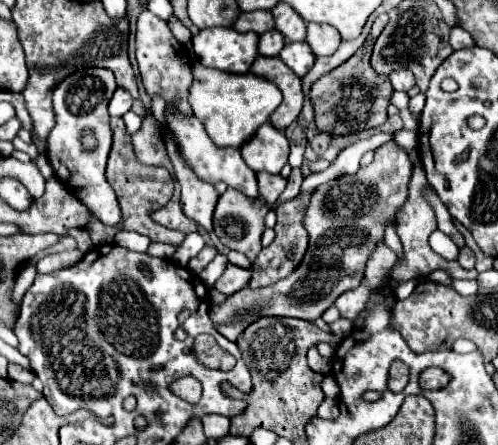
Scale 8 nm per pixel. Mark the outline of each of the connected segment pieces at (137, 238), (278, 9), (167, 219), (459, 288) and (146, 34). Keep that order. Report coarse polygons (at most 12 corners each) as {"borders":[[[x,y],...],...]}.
{"borders":[[[119,231],[114,242],[144,253],[151,240],[133,231]],[[287,3],[271,13],[287,41],[305,41],[305,21]],[[175,183],[171,201],[151,217],[167,229],[181,233],[199,231],[181,211],[181,189]],[[453,281],[453,289],[459,295],[475,295],[475,281]],[[151,11],[137,19],[147,93],[181,97],[193,81],[187,49]]]}

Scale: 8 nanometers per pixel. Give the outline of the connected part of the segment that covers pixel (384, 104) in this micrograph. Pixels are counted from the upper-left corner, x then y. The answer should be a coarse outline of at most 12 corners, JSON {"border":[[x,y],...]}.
{"border":[[389,21],[313,83],[317,131],[331,137],[381,127],[393,87],[369,65]]}

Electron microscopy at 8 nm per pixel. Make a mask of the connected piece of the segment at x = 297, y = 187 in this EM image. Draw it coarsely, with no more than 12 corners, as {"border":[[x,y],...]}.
{"border":[[293,169],[287,187],[273,205],[277,209],[281,203],[293,199],[301,191],[303,175]]}

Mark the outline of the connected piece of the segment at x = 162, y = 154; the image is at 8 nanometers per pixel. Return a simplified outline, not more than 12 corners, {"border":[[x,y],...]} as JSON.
{"border":[[155,117],[143,119],[133,135],[139,163],[165,167],[173,163],[165,151]]}

